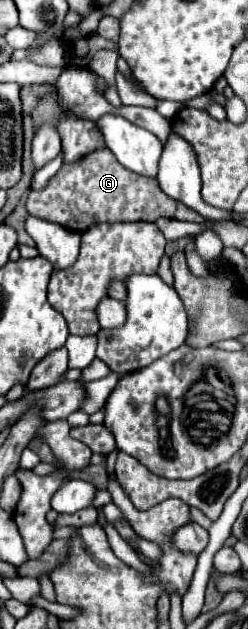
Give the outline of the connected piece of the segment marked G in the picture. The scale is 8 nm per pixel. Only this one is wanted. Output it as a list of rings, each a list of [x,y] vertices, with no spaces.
[[[108,148],[90,152],[90,156],[82,158],[82,162],[74,164],[74,168],[62,166],[46,190],[30,192],[26,208],[30,216],[56,222],[76,232],[84,232],[102,222],[154,222],[162,216],[186,222],[206,220],[188,206],[182,206],[182,202],[162,194],[158,182],[150,182],[150,178],[142,178],[140,174],[126,170]]]

